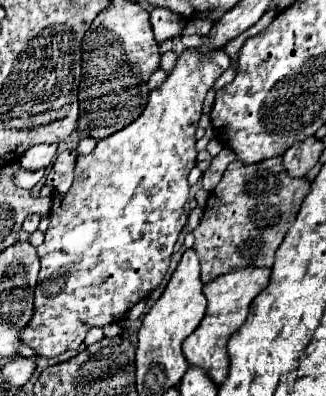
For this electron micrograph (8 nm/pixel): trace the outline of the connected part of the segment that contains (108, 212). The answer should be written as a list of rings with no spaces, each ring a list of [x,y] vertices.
[[[196,48],[184,50],[166,82],[150,92],[140,118],[100,140],[92,154],[78,158],[74,184],[64,196],[54,198],[46,240],[36,248],[42,268],[34,296],[34,316],[20,330],[20,342],[30,346],[38,356],[60,356],[66,350],[80,350],[92,326],[122,320],[136,302],[162,282],[174,244],[188,220],[184,204],[190,198],[188,174],[196,166],[198,150],[194,134],[202,116],[202,102],[228,66],[230,58],[226,52],[212,52],[208,58],[202,58],[196,54]]]

